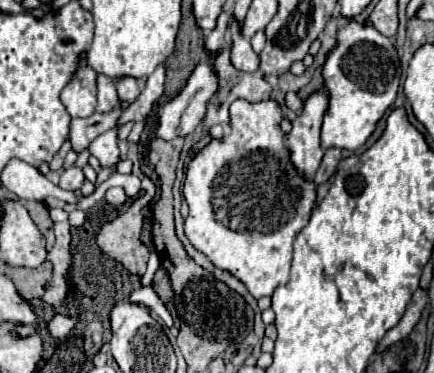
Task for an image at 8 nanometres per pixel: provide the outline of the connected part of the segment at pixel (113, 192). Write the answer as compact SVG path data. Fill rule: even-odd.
M109 188L109 190L105 192L105 200L107 200L109 204L113 204L113 206L121 206L121 204L127 200L127 196L125 196L123 188Z

